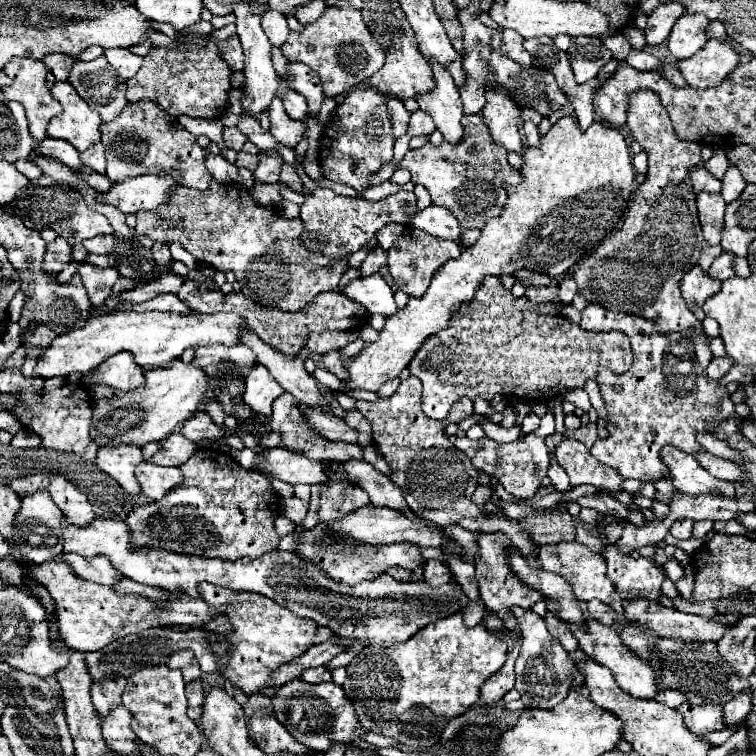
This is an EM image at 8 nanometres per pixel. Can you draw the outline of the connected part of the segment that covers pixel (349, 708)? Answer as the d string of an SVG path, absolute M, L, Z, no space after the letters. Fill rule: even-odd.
M290 681L282 685L274 695L274 711L276 719L288 729L288 733L302 745L312 751L326 753L336 743L350 743L352 739L366 737L366 729L362 727L352 701L346 697L344 689L336 683L304 683Z

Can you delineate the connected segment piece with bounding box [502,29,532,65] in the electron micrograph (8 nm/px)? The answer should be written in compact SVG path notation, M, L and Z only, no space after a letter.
M502 29L504 33L504 51L508 53L508 57L512 57L514 61L518 61L520 65L530 65L532 63L532 57L528 51L524 51L524 37L516 35L516 31L512 29Z

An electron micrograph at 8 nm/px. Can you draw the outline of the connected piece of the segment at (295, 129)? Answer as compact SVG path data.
M274 97L272 103L270 103L270 123L272 123L270 133L278 139L278 143L282 143L282 145L286 145L290 149L294 149L302 141L302 137L306 133L304 123L288 119L288 115L286 115L286 111L282 107L282 101L278 97Z

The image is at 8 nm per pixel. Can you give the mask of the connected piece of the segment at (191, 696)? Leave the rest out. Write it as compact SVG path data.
M196 679L196 681L188 683L186 685L186 695L188 695L188 717L196 721L200 717L200 707L204 703L204 687L202 687L202 681Z

